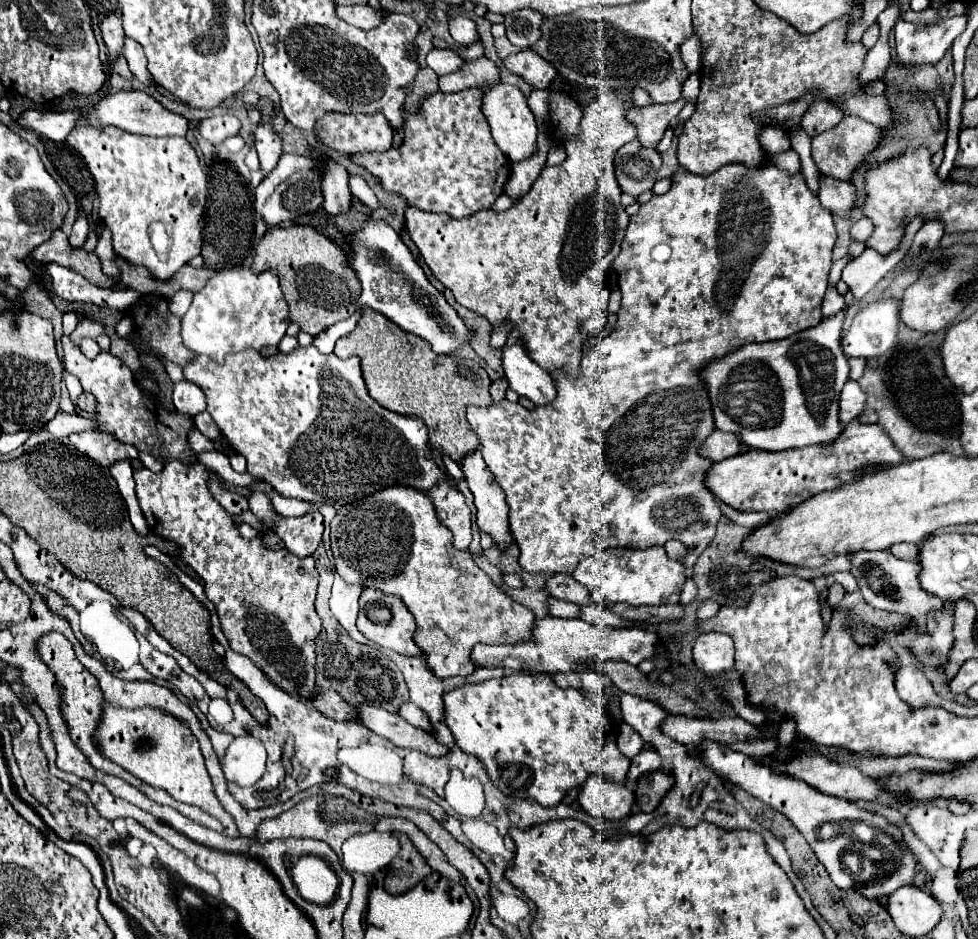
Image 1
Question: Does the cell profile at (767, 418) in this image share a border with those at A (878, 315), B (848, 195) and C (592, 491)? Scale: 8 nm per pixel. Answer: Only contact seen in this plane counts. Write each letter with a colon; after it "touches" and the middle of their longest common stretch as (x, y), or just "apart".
A: touches (840, 343)
B: apart
C: touches (738, 348)

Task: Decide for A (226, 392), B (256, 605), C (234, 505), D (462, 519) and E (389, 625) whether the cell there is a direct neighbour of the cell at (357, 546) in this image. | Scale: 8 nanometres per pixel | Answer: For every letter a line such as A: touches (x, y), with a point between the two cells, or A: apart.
A: touches (380, 490)
B: apart
C: apart
D: touches (443, 524)
E: touches (407, 610)

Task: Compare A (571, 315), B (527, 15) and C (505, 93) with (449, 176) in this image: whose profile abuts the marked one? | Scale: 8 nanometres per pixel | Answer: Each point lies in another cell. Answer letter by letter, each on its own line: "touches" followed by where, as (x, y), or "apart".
A: touches (448, 214)
B: apart
C: touches (490, 128)

